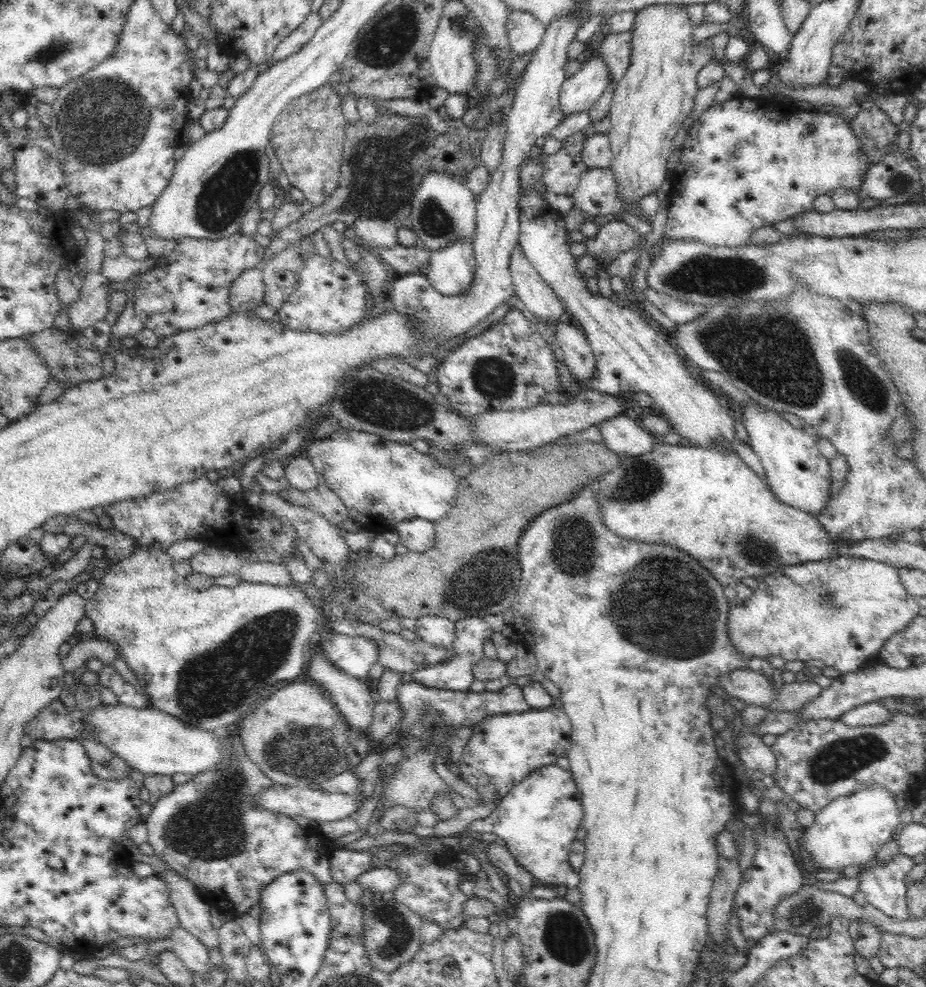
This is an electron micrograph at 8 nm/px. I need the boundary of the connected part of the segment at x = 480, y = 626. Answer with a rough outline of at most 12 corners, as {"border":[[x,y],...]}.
{"border":[[485,618],[455,623],[452,656],[412,673],[428,688],[470,690],[495,633]]}

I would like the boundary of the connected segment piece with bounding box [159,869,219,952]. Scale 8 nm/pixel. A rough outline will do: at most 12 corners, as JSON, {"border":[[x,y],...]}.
{"border":[[174,870],[159,874],[168,883],[179,926],[208,949],[219,936],[209,905]]}

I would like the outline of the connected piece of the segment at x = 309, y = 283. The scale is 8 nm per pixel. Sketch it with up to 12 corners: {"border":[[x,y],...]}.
{"border":[[312,254],[278,309],[282,324],[340,334],[370,313],[370,290]]}

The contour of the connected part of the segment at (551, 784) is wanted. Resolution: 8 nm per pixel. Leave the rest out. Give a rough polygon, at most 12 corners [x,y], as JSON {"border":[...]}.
{"border":[[533,770],[466,832],[492,833],[537,884],[577,888],[582,797]]}

